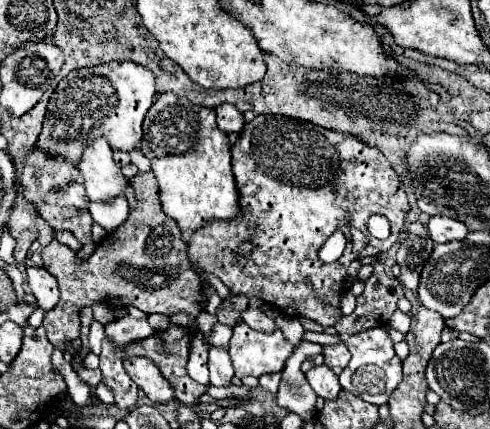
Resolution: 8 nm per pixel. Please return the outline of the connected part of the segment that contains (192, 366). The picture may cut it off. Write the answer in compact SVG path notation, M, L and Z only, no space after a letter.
M193 328L193 344L189 352L189 364L187 372L189 376L199 384L209 384L209 372L207 372L207 346L203 344L203 334Z

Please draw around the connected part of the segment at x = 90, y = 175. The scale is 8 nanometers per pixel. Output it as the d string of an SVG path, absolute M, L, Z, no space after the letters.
M99 138L83 150L79 172L85 178L85 190L91 202L109 202L117 196L125 196L129 180L113 160L113 150Z

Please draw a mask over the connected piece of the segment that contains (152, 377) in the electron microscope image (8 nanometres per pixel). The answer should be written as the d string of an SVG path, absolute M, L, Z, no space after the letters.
M127 358L125 370L151 402L165 404L169 400L175 400L175 390L171 388L171 384L167 384L167 378L159 372L159 368L155 368L155 364L151 364L151 360Z

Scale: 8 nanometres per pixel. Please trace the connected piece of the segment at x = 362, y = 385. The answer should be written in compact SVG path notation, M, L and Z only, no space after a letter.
M377 326L377 328L365 330L361 334L343 336L343 342L347 344L347 348L351 352L349 366L339 374L339 384L343 386L343 390L347 390L355 396L361 396L365 402L371 402L377 406L387 404L387 398L401 382L401 360L397 358L395 350L393 350L393 342L387 336L385 328Z

